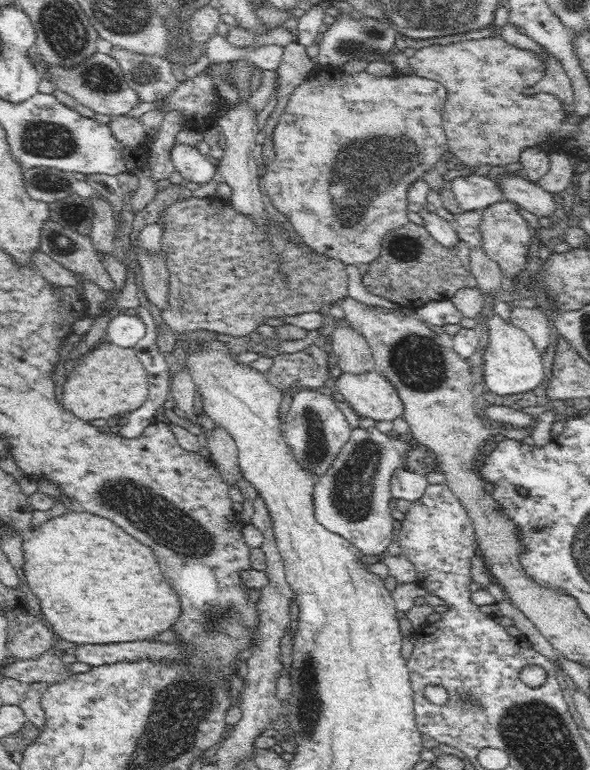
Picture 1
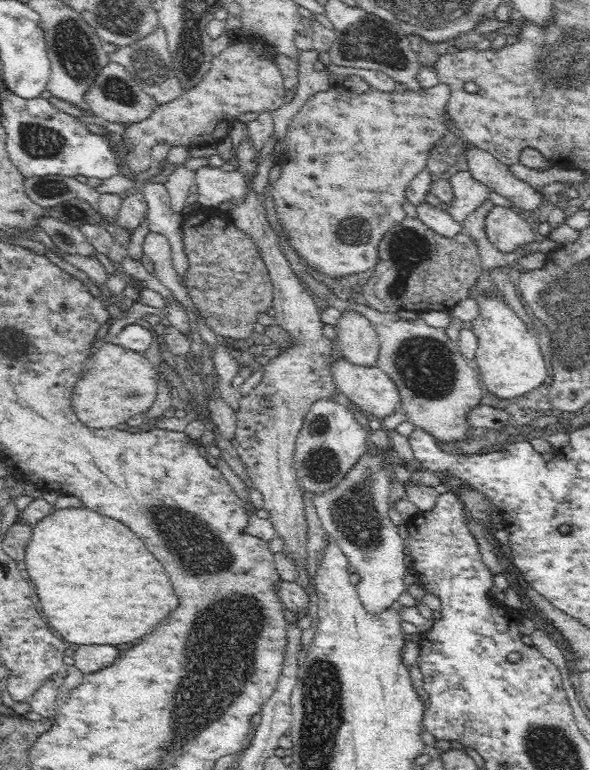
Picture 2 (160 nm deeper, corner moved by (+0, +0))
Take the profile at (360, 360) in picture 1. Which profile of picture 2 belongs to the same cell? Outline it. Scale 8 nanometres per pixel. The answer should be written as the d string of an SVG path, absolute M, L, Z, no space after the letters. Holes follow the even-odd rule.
M342 312L335 324L335 339L343 359L356 366L374 367L380 353L372 324L355 312Z

